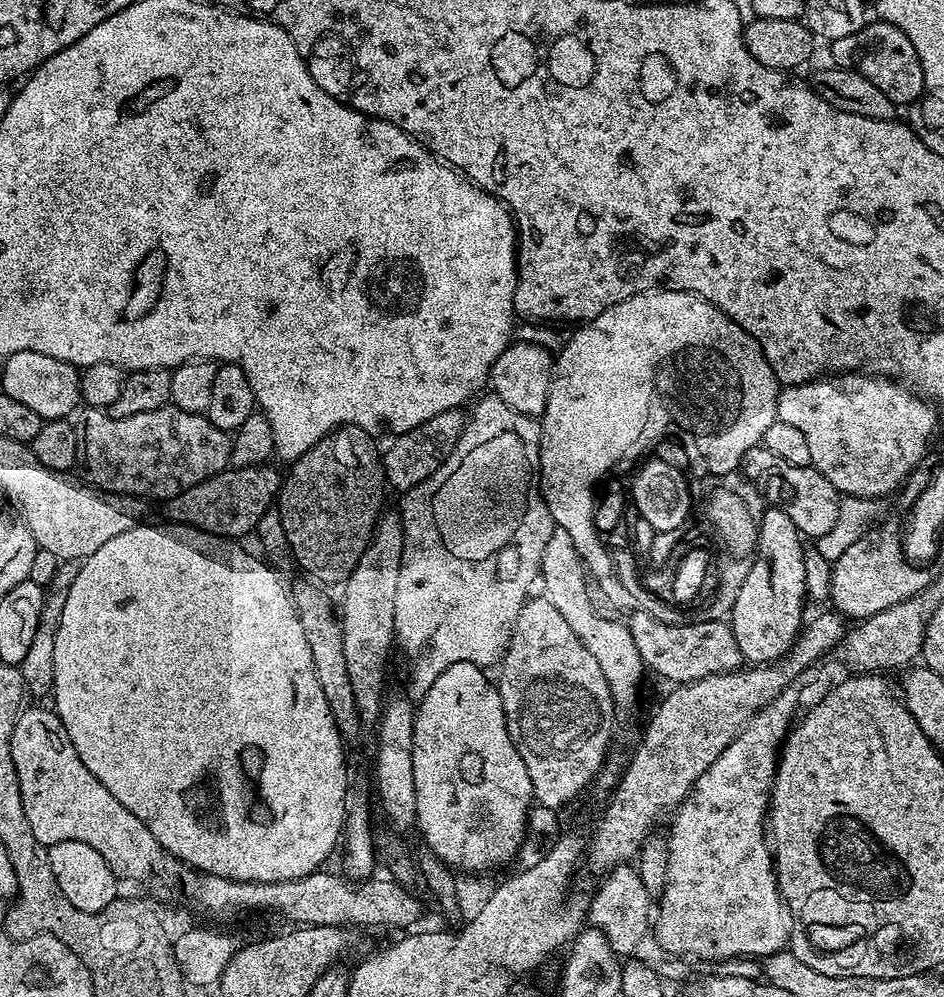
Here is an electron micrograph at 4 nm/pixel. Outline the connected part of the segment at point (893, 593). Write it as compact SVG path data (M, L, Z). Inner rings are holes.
M869 530L832 564L832 577L826 585L826 592L832 595L831 607L852 622L870 618L922 591L922 584L916 580L908 580L907 570L900 568L898 561L880 556L880 550L888 550L892 545L895 547L898 538L886 530L878 532L879 530Z

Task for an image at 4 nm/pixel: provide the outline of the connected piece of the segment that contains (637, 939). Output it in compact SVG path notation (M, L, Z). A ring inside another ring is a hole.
M630 864L612 868L600 883L600 888L589 901L589 923L603 933L617 955L633 955L647 932L649 935L652 926L652 899L646 892L637 869Z

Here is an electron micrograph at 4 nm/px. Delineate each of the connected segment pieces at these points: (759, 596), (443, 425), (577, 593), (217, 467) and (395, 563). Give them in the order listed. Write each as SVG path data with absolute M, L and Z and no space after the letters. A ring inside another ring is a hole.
M775 506L765 509L759 517L753 564L734 601L730 617L734 642L738 642L741 657L752 666L771 664L788 655L805 623L804 591L810 588L804 565L805 545L800 544L802 534L794 522L790 522L790 514Z
M451 408L418 426L414 430L404 432L401 436L395 437L392 444L382 452L384 461L384 478L389 489L392 488L397 494L410 491L418 486L426 478L434 474L444 465L445 458L452 453L458 438L462 434L466 423L466 416L460 408Z
M553 527L550 542L546 542L546 550L542 550L539 579L542 584L544 580L543 595L552 603L554 610L558 610L562 618L566 618L570 630L578 634L582 646L586 646L586 650L594 654L602 674L606 674L606 682L610 686L610 694L617 709L634 707L640 696L640 683L646 675L644 662L638 654L638 646L634 644L634 638L630 638L627 623L602 618L596 613L594 606L590 606L590 580L585 573L583 562L578 558L578 550L574 550L574 542L570 542L570 534L566 534L566 530Z
M84 406L75 413L74 423L78 438L76 468L79 479L101 492L143 496L152 502L163 502L182 494L182 490L190 490L190 486L198 486L198 482L206 482L232 464L232 436L218 430L207 415L198 412L169 406L149 410L146 414L134 414L134 418L114 418L107 411Z
M388 510L381 515L376 524L374 534L362 554L358 558L358 566L343 581L344 598L338 604L340 617L340 629L342 630L342 650L346 654L346 674L350 674L350 690L354 690L354 702L360 715L361 725L376 726L380 721L381 712L386 705L384 696L384 675L388 672L388 651L394 648L396 627L394 626L394 598L398 595L398 578L402 566L402 554L404 553L404 527L400 521L400 513L396 510Z

